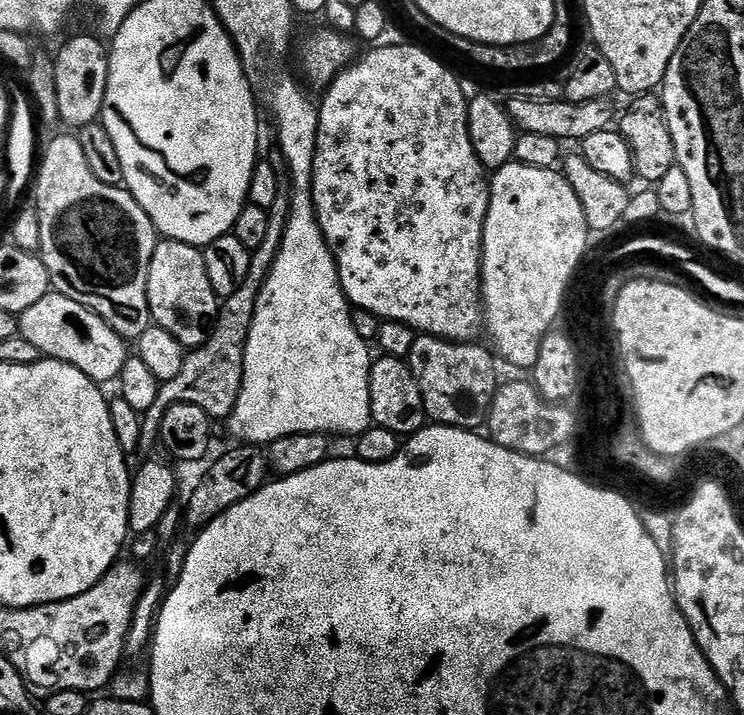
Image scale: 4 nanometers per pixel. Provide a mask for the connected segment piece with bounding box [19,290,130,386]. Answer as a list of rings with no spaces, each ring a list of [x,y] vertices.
[[[49,290],[40,301],[30,306],[30,310],[19,313],[19,317],[20,335],[26,338],[26,342],[38,346],[41,357],[74,366],[101,386],[107,385],[107,380],[119,381],[122,366],[130,355],[129,345],[123,336],[86,306]]]

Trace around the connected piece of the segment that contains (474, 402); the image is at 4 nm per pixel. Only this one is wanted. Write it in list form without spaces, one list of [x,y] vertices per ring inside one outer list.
[[[417,335],[414,350],[410,350],[406,359],[422,390],[422,402],[431,423],[469,430],[480,430],[487,425],[498,387],[498,360],[482,345],[480,342],[457,342],[444,340],[441,336]]]

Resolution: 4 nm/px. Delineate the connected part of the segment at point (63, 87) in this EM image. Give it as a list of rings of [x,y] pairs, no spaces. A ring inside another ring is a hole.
[[[76,36],[69,44],[61,46],[60,53],[55,53],[54,82],[58,90],[60,120],[68,123],[72,130],[100,120],[108,85],[108,54],[109,49],[103,48],[92,36]]]

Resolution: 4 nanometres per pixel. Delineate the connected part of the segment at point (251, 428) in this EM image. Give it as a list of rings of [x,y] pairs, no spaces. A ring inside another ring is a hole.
[[[284,76],[273,86],[268,96],[268,108],[276,119],[276,140],[280,143],[277,144],[278,150],[284,156],[292,181],[292,205],[278,258],[274,258],[274,266],[256,303],[254,322],[246,342],[242,390],[226,427],[240,439],[237,441],[248,446],[267,446],[283,436],[303,432],[323,432],[332,438],[355,438],[372,424],[370,370],[374,356],[368,353],[369,341],[358,338],[358,330],[354,330],[352,308],[340,285],[336,260],[316,217],[312,175],[320,121],[318,104],[304,93],[298,81]]]

